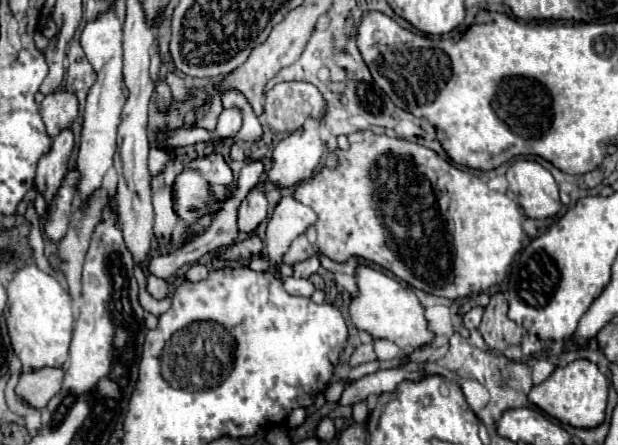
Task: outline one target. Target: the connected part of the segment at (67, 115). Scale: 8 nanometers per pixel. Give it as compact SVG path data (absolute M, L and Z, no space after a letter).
M56 91L44 97L40 103L40 113L46 125L46 133L50 137L56 137L60 131L72 127L78 115L78 101L68 91Z

